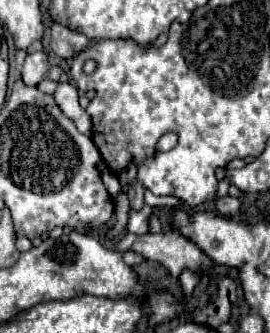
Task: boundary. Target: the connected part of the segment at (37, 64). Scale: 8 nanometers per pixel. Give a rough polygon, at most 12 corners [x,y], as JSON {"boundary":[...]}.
{"boundary":[[32,52],[22,66],[22,80],[36,86],[48,72],[44,52]]}

